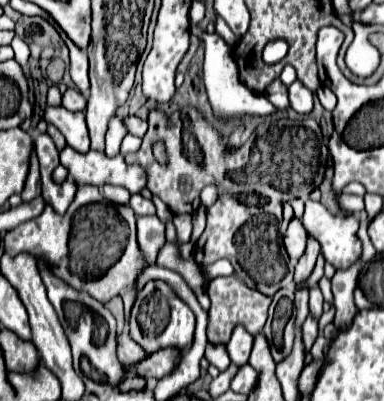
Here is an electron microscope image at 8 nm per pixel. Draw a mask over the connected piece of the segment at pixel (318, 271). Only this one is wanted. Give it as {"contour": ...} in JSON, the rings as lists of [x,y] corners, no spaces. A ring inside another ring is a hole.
{"contour":[[[320,253],[316,265],[313,269],[313,272],[309,276],[309,278],[305,281],[305,283],[296,286],[296,290],[300,290],[302,288],[308,288],[310,289],[311,287],[316,286],[318,281],[323,277],[324,275],[324,267],[326,264],[326,260],[323,258],[323,255]]]}

